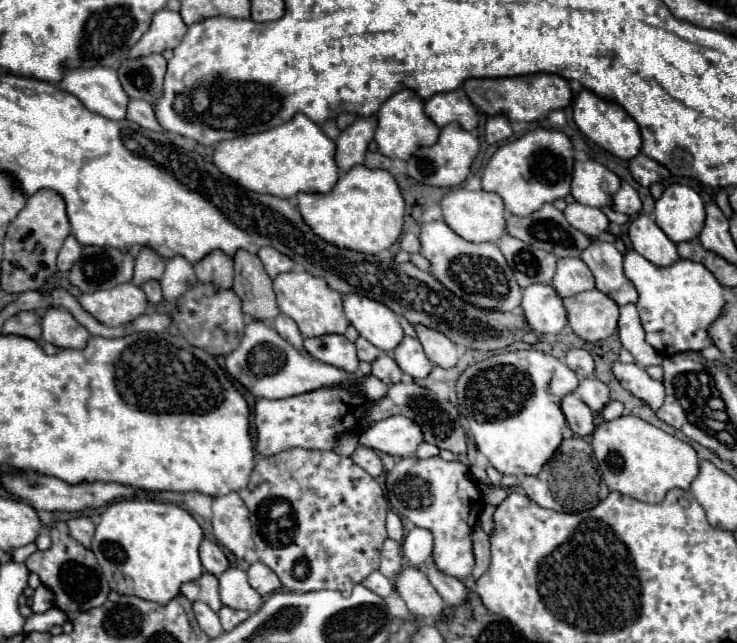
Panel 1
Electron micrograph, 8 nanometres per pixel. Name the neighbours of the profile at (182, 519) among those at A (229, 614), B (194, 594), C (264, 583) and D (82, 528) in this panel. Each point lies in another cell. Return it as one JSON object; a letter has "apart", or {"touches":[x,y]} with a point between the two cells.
{"A":"apart","B":{"touches":[189,581]},"C":"apart","D":{"touches":[93,533]}}

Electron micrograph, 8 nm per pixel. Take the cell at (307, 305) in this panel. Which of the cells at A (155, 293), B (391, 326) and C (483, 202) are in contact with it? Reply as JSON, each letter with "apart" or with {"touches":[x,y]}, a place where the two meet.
{"A":"apart","B":{"touches":[343,310]},"C":"apart"}

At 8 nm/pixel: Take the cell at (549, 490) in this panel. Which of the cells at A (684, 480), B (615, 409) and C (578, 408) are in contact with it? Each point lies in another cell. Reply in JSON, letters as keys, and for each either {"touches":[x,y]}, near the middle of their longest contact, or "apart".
{"A":{"touches":[598,466]},"B":"apart","C":{"touches":[580,436]}}

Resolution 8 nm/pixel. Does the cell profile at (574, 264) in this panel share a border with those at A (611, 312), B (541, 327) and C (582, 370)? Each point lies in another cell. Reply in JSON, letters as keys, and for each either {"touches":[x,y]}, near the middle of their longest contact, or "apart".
{"A":{"touches":[578,293]},"B":{"touches":[556,292]},"C":"apart"}

